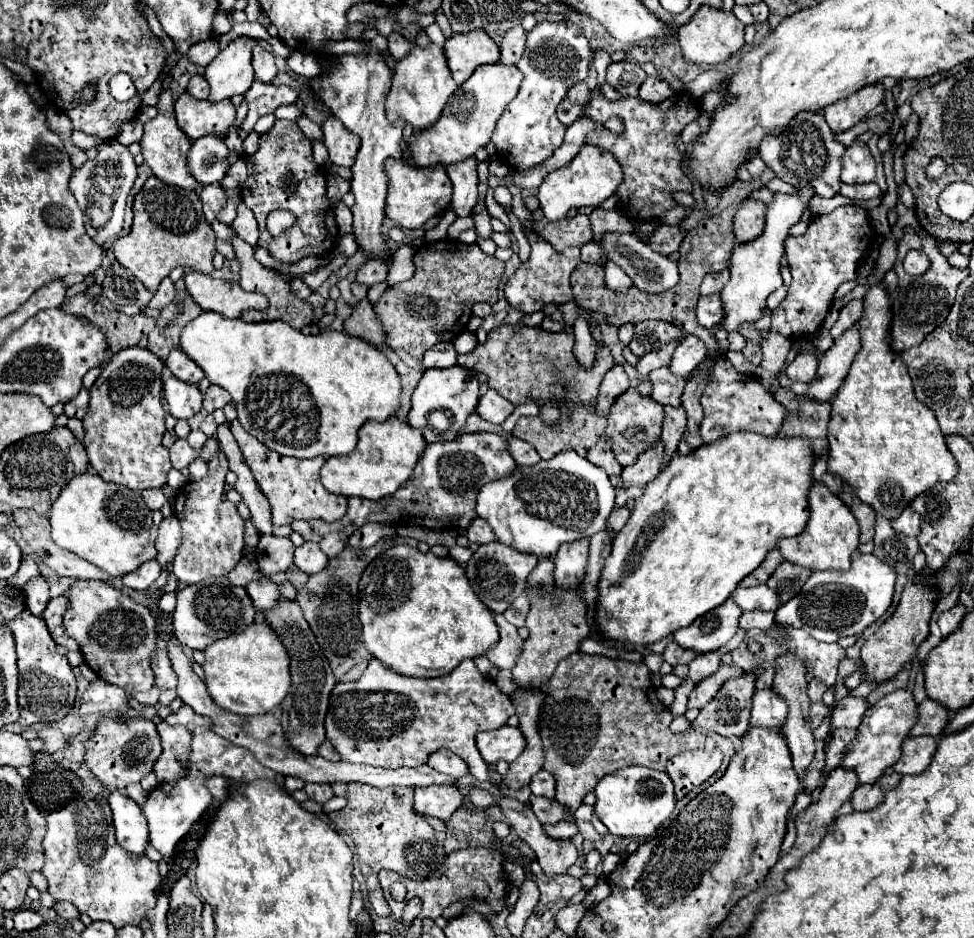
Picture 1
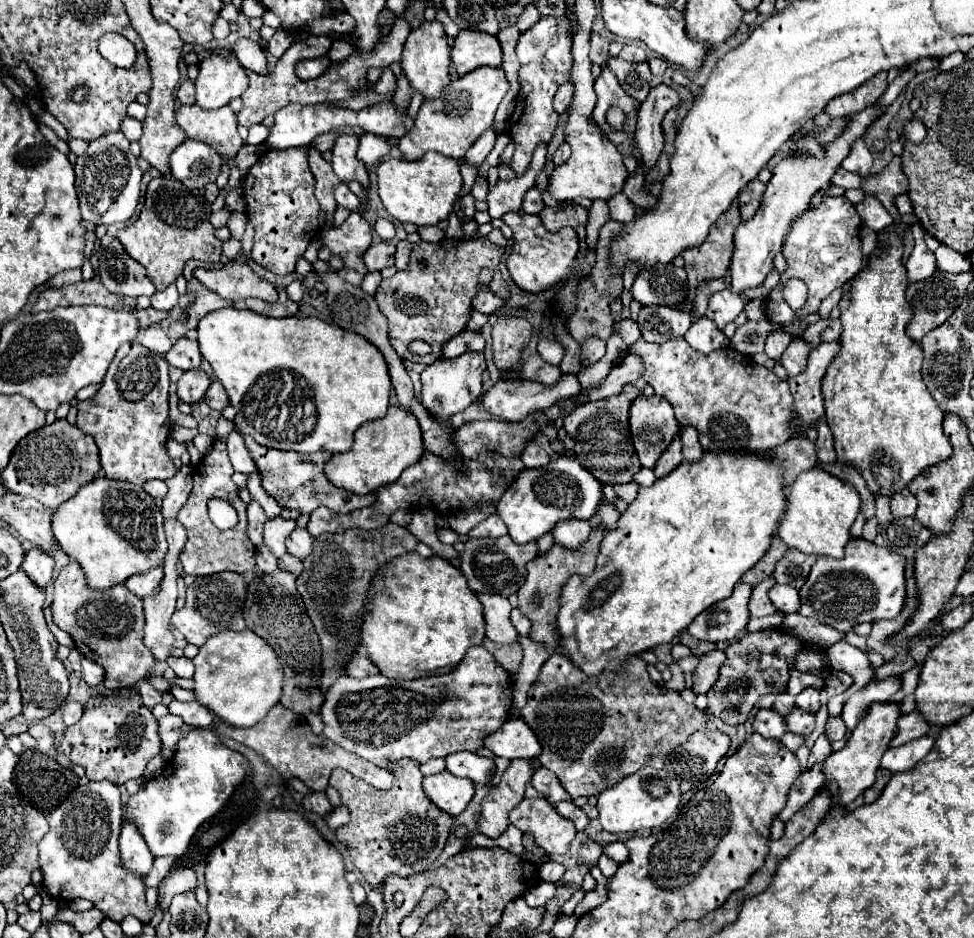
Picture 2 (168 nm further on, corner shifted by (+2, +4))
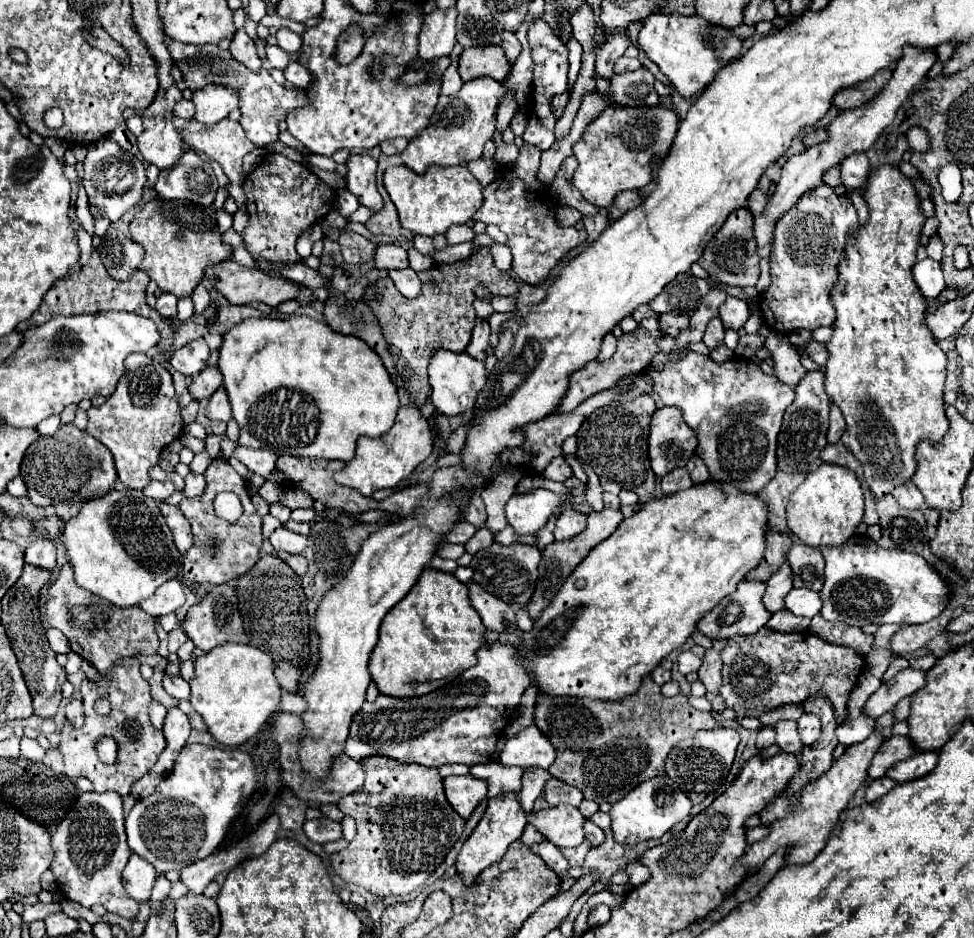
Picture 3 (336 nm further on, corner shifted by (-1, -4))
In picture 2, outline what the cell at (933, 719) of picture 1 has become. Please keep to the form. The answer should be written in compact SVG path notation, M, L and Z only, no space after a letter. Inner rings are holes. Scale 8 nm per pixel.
M913 711L913 713L907 713L903 717L899 717L899 725L897 725L897 731L895 731L895 737L891 739L891 745L889 747L899 747L899 745L905 745L917 737L923 737L929 733L929 725L927 721L921 717L921 713Z

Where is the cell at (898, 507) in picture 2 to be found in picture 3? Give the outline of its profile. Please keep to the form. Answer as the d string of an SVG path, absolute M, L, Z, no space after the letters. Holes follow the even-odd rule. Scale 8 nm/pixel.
M908 481L906 485L900 485L898 489L894 489L892 495L894 495L894 499L898 501L898 505L902 509L924 509L926 507L922 493L918 491L918 487L912 481Z

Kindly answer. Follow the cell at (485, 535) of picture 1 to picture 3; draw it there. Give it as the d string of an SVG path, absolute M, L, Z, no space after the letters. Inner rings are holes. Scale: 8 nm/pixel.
M506 525L500 533L494 535L494 541L500 543L500 545L512 545L512 543L528 543L528 545L534 545L536 543L536 535L534 537L522 537L522 535L516 535L510 525Z

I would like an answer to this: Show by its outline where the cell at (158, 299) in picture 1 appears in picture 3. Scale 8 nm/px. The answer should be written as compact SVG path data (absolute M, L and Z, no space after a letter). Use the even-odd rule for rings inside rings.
M162 293L156 301L156 311L162 315L162 317L170 317L170 319L176 319L176 303L178 303L178 297L176 295L166 295Z

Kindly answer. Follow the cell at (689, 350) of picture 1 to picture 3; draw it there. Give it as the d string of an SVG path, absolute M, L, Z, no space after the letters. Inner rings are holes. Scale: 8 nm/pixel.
M714 317L714 319L708 323L708 327L706 327L706 331L704 331L704 337L702 337L702 343L704 343L710 351L724 343L724 327L722 327L722 321L720 321L718 317Z

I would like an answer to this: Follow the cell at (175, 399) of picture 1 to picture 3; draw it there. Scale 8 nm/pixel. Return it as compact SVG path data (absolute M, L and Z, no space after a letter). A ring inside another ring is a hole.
M206 367L202 373L192 377L188 391L190 391L192 399L204 401L204 399L212 397L220 385L222 385L222 375L218 373L218 367Z

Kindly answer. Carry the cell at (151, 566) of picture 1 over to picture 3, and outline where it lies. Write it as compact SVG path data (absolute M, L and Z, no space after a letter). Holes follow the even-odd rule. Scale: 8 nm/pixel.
M170 579L164 585L160 585L152 597L140 601L140 607L150 615L160 617L178 611L184 605L184 601L186 597L184 597L182 583L178 579Z

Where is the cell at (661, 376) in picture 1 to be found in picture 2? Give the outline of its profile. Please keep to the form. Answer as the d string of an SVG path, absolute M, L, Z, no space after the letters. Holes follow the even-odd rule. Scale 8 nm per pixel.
M675 337L675 339L671 339L671 341L663 343L663 345L647 343L647 341L639 339L637 343L633 343L633 345L629 347L629 351L635 353L635 355L641 355L641 361L643 361L643 375L641 375L641 377L643 377L643 381L653 387L656 395L665 397L665 399L673 405L675 415L677 415L677 421L679 421L681 425L693 425L693 427L697 429L697 433L699 433L699 443L703 445L705 451L713 451L713 453L755 453L755 455L765 457L765 455L771 455L777 445L783 445L783 443L789 439L787 427L789 427L789 423L791 423L791 407L793 407L793 397L791 397L791 391L789 391L789 383L783 381L783 379L779 379L779 377L777 377L773 371L769 371L767 367L757 365L757 369L755 369L755 367L749 369L749 367L743 363L743 357L735 361L737 353L731 351L731 349L717 349L715 353L703 355L703 353L691 349L691 345L687 345L687 341L685 341L683 337Z

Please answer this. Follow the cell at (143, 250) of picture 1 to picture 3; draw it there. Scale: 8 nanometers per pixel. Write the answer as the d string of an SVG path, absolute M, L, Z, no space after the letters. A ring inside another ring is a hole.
M156 197L148 201L142 209L134 211L130 237L144 249L144 261L140 269L158 285L160 291L172 293L176 297L190 295L202 279L204 269L228 259L232 253L232 247L224 245L218 233L216 209L184 199L162 201Z

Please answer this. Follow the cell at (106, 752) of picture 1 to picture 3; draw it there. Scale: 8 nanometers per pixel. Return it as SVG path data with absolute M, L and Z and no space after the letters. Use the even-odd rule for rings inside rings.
M126 659L114 665L110 673L104 675L100 683L92 681L82 681L80 685L80 695L84 701L84 713L88 721L80 729L74 727L64 727L60 737L60 751L70 755L64 759L66 765L66 775L68 777L88 777L94 783L94 791L104 793L104 791L116 791L118 795L128 795L132 789L132 783L138 781L142 775L146 775L152 765L158 761L160 753L166 749L166 737L162 735L160 729L156 729L150 723L148 717L148 707L150 707L150 687L140 675L140 661L138 659ZM98 699L108 699L112 705L112 711L108 715L98 715L94 711L94 701ZM100 737L112 737L118 743L118 759L112 765L106 765L98 759L96 743Z

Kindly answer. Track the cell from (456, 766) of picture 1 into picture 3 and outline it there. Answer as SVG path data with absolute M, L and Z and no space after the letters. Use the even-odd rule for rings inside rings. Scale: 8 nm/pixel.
M490 761L484 765L472 765L470 775L482 779L488 785L488 799L498 797L506 791L520 791L520 777L524 769L504 767L498 761Z

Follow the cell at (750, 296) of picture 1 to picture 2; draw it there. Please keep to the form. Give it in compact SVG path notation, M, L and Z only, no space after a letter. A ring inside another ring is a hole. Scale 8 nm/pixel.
M879 105L867 107L867 109L863 109L863 113L857 113L855 117L849 119L841 137L837 137L835 141L825 145L825 157L821 157L821 159L815 159L811 155L787 157L773 169L773 177L767 183L761 207L757 209L757 213L751 219L743 221L735 231L735 253L733 253L733 261L731 261L731 269L729 269L733 293L741 295L745 289L759 287L765 281L765 277L773 269L773 257L777 253L781 253L781 249L783 249L783 239L791 227L791 221L809 207L811 197L819 189L829 187L833 173L839 169L841 161L849 155L851 145L857 139L861 139L865 135L867 127L871 123L875 123L881 115L883 115L883 109Z

